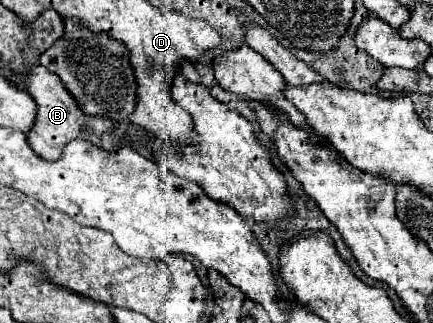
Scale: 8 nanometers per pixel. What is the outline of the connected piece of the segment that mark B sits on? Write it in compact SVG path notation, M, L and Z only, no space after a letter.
M33 65L29 67L29 77L27 77L27 91L33 95L35 103L37 103L37 121L33 125L33 129L29 131L29 145L31 149L47 159L47 161L55 161L61 157L63 147L73 141L73 139L83 139L83 141L91 141L93 145L99 145L99 149L107 149L109 153L115 153L115 149L121 149L123 145L129 145L129 141L125 137L115 137L115 121L111 121L109 117L91 117L85 115L79 109L79 103L73 99L73 95L65 89L65 85L59 81L59 77L51 71L47 71L43 65Z

